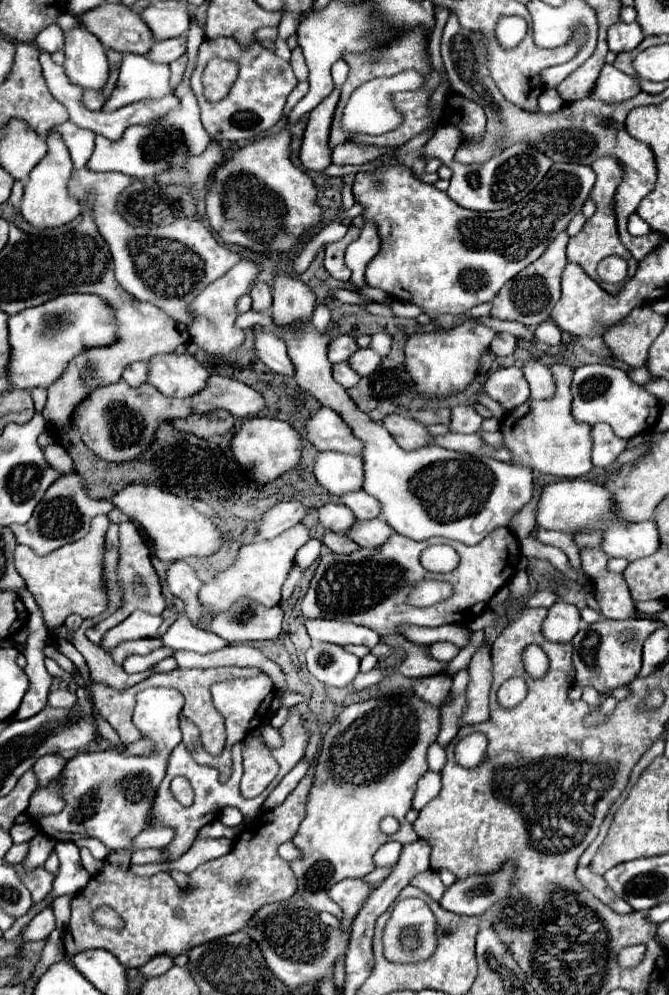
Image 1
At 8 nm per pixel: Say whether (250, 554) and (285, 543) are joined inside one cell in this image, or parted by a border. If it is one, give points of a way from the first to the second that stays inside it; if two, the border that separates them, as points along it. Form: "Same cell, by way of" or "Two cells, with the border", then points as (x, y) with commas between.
Same cell, by way of (270, 559)

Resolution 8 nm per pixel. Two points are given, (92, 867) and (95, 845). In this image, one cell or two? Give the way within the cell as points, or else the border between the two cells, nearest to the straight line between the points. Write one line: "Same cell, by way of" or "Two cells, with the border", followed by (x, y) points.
Two cells, with the border (81, 848), (86, 847), (91, 852), (91, 855), (95, 857), (95, 859), (98, 859), (99, 861), (103, 862)

